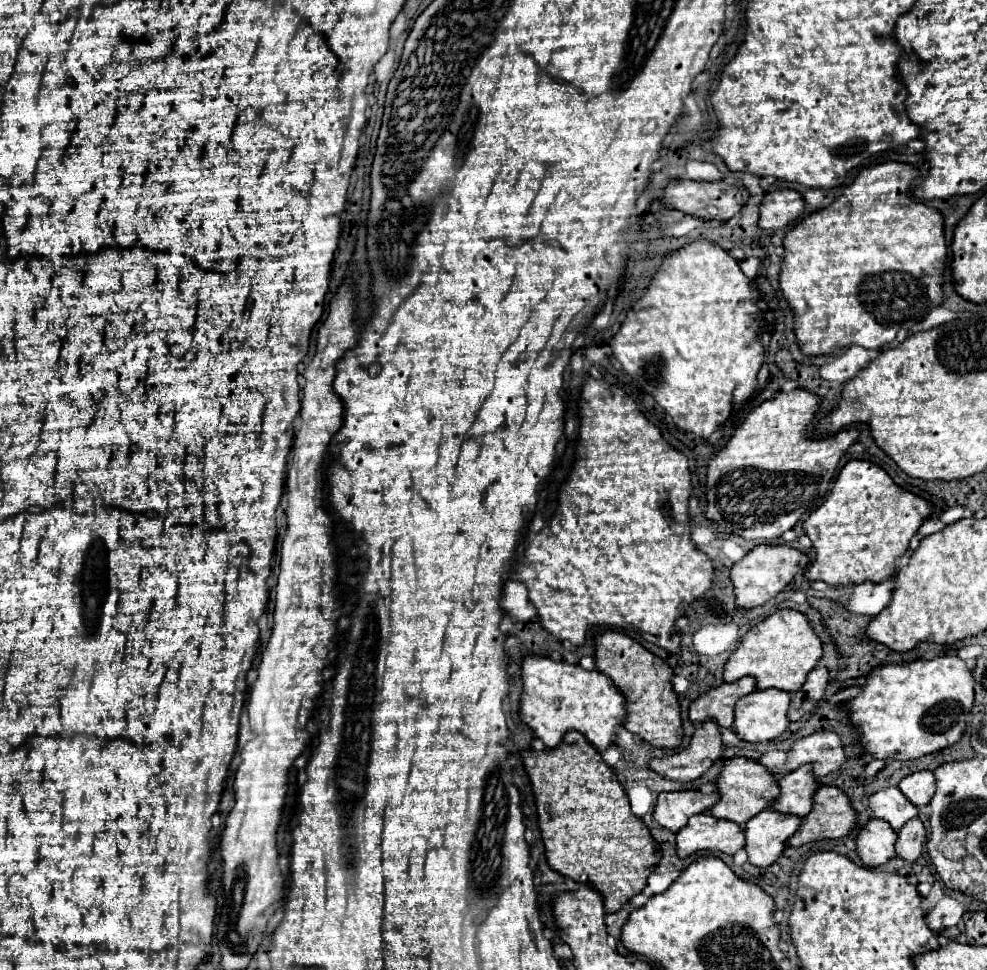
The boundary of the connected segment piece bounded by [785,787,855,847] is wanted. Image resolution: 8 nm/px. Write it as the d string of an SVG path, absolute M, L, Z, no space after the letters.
M819 787L813 795L813 809L803 817L797 833L787 839L787 847L801 847L819 839L845 837L855 825L855 811L849 797L837 787Z

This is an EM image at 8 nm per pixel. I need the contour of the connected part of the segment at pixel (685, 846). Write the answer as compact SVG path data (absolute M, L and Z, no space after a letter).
M709 813L693 815L689 823L675 833L677 855L685 859L697 851L721 851L735 855L745 847L745 831L741 825L709 817Z

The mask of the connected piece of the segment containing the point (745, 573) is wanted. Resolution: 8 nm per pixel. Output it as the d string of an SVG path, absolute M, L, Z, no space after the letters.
M757 545L739 563L731 567L731 583L735 593L735 603L741 609L751 609L767 603L771 597L781 593L797 573L803 573L809 565L807 555L787 545Z

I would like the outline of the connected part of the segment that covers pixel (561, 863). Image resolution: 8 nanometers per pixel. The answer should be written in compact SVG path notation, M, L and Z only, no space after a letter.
M567 731L563 741L553 749L545 749L541 753L525 749L521 757L533 787L537 819L549 867L573 879L575 883L595 889L603 897L603 907L607 913L621 909L633 895L643 891L647 877L661 861L661 855L647 825L631 813L629 799L619 785L615 771L601 759L599 751L579 731Z

